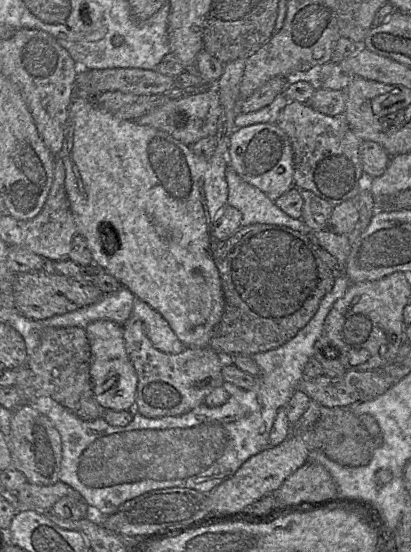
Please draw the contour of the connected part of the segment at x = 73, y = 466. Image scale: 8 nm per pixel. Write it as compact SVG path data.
M337 273L332 289L321 300L316 314L304 328L280 347L251 355L261 368L259 383L255 388L243 390L224 382L229 399L221 406L212 408L203 403L182 415L159 418L147 418L135 411L128 425L116 427L109 425L103 417L91 421L83 420L47 396L30 401L28 405L47 416L60 434L62 456L59 481L78 491L87 505L102 516L109 516L123 503L154 490L189 488L208 494L234 475L250 457L269 447L269 434L277 412L287 404L296 391L297 384L304 378L304 366L314 356L314 345L323 334L325 319L350 284L344 273Z

